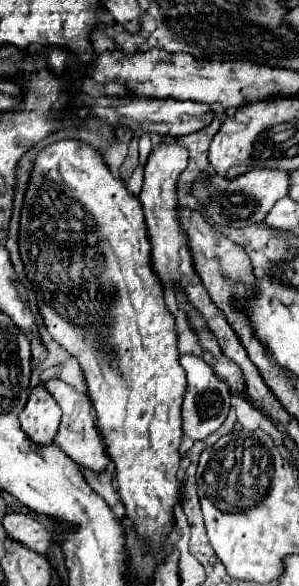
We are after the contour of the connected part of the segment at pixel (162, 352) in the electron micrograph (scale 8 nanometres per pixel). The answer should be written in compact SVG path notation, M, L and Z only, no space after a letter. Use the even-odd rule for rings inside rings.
M58 141L48 145L44 151L38 153L30 187L24 199L22 207L22 219L20 219L20 255L26 267L26 275L30 283L36 289L36 299L40 313L44 317L46 331L52 335L54 341L58 341L70 355L74 355L86 375L88 381L88 395L92 399L94 411L96 411L96 427L104 435L104 443L108 445L110 461L116 465L116 479L118 479L118 493L120 501L126 507L126 517L130 517L136 523L136 531L142 539L146 539L154 549L160 547L160 543L168 537L174 523L174 505L178 499L182 499L182 489L178 485L178 469L180 469L180 439L182 439L182 415L180 415L180 401L184 399L184 369L180 369L180 353L178 353L178 335L174 331L174 315L168 311L164 303L164 287L160 281L156 281L156 273L152 273L152 245L148 245L148 233L144 229L144 213L142 205L136 197L132 197L124 183L120 179L114 179L108 165L104 165L102 155L92 149L90 145L82 141ZM78 259L102 259L102 265L98 273L80 273L78 275Z

